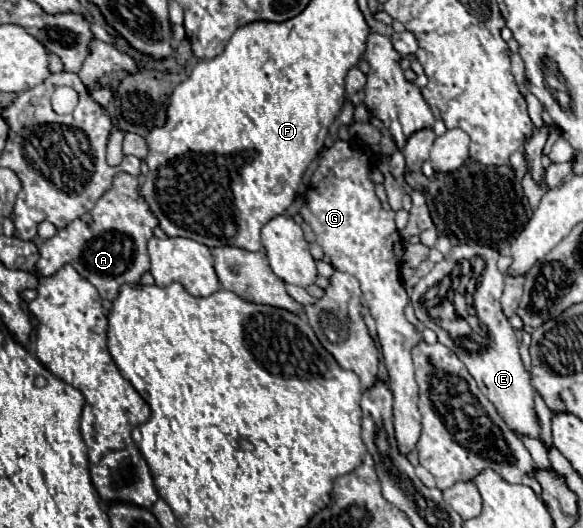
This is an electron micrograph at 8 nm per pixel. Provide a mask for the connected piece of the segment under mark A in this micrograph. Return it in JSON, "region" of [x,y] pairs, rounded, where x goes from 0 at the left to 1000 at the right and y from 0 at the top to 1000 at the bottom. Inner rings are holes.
{"region":[[[204,326],[194,337],[194,352],[173,371],[156,402],[125,417],[91,451],[74,458],[67,477],[77,470],[84,492],[67,492],[63,511],[70,523],[77,523],[118,496],[170,549],[173,564],[197,568],[211,538],[235,538],[238,527],[256,511],[252,458],[256,447],[262,447],[266,428],[273,428],[273,417],[238,367],[238,341],[218,326]]]}

